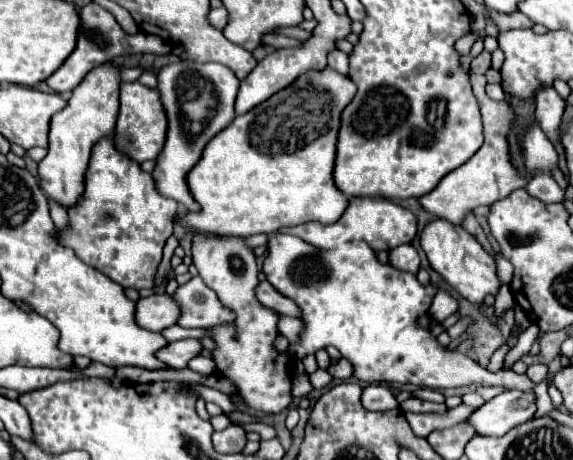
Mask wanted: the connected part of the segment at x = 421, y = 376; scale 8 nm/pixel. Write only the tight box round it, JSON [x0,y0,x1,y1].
[262,233,534,391]

